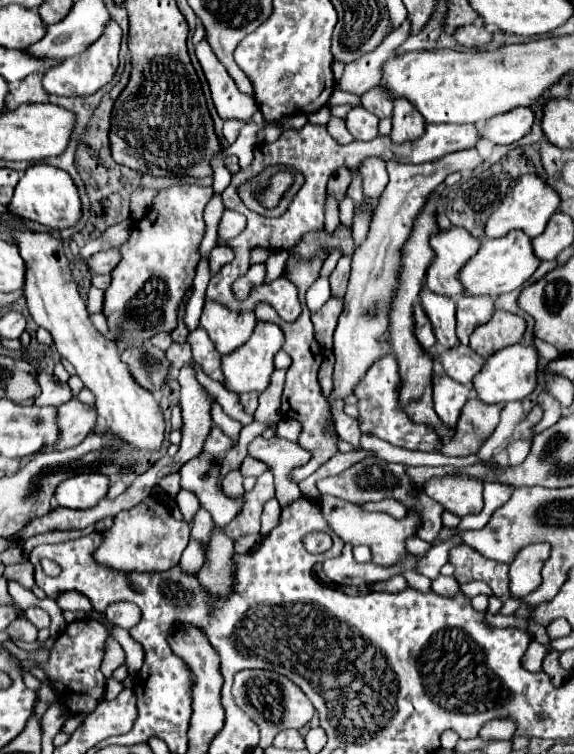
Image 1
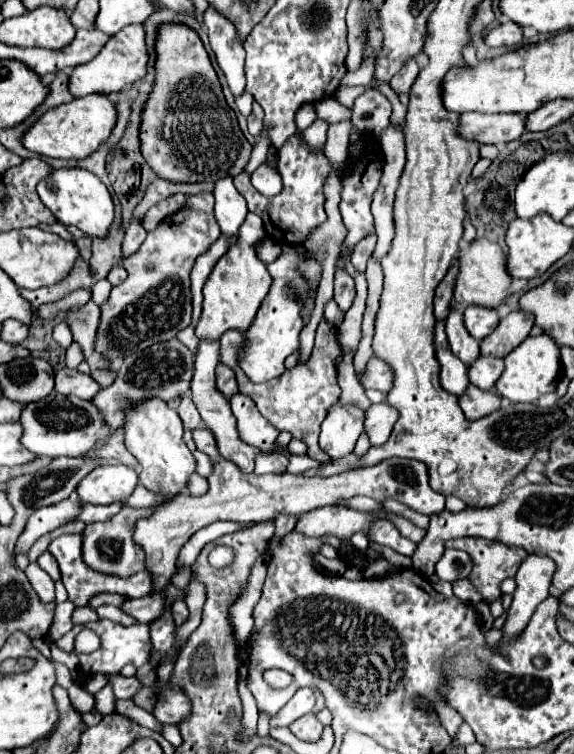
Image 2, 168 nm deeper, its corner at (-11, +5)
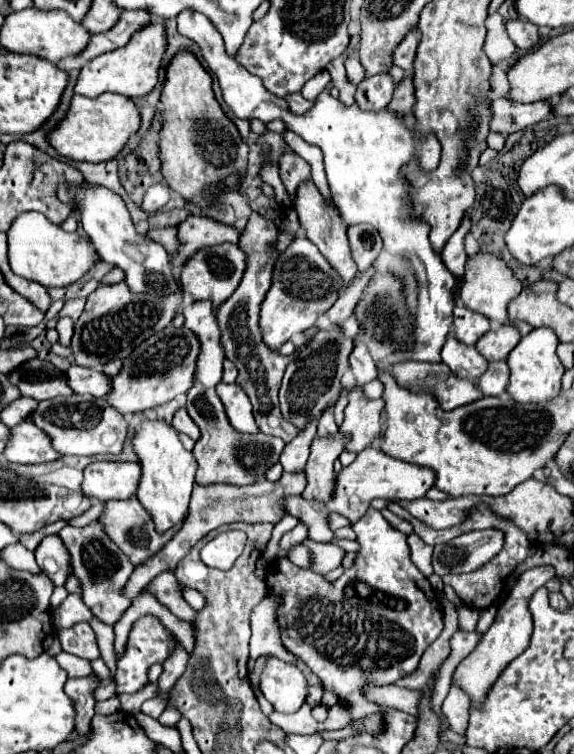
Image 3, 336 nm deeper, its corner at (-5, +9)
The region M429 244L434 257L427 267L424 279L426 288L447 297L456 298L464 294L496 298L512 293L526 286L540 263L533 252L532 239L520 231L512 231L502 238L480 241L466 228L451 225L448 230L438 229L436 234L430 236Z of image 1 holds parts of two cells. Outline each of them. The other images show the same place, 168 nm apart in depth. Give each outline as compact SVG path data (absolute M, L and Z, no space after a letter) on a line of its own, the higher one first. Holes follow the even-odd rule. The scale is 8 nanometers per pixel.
M451 225L448 230L438 229L429 240L434 257L427 267L426 288L447 297L462 295L457 273L477 254L480 243L466 228Z
M512 231L502 238L482 240L477 254L458 271L457 279L462 284L464 295L496 298L526 286L539 263L532 249L532 239L520 231Z

